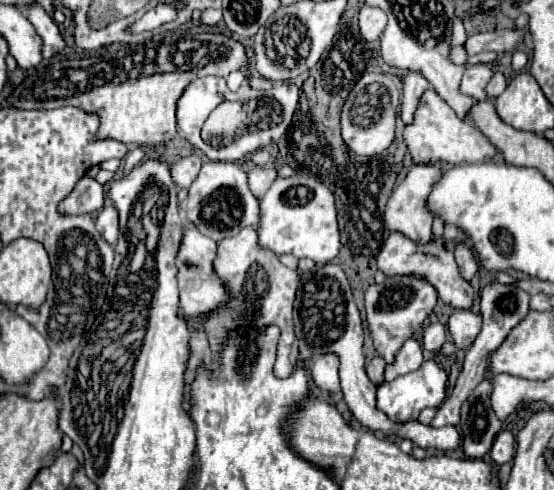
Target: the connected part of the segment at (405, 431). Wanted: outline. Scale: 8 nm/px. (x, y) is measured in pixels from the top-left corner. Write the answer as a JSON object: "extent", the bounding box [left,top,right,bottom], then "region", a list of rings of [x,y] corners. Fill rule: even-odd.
{"extent":[294,263,460,451],"region":[[[328,263],[322,265],[310,273],[300,275],[300,285],[296,293],[296,305],[294,305],[294,331],[298,339],[298,355],[296,363],[302,365],[306,361],[312,361],[314,351],[320,353],[336,353],[340,359],[340,381],[342,381],[342,393],[344,401],[354,413],[354,417],[368,427],[374,433],[380,435],[400,435],[404,439],[414,441],[414,445],[426,449],[426,451],[452,451],[460,445],[460,435],[456,427],[442,427],[434,429],[428,425],[422,425],[418,421],[408,421],[402,425],[392,423],[384,413],[376,409],[376,385],[366,377],[364,371],[364,355],[362,355],[362,341],[364,341],[364,327],[360,321],[360,313],[356,309],[350,283],[342,271],[342,267]]]}

